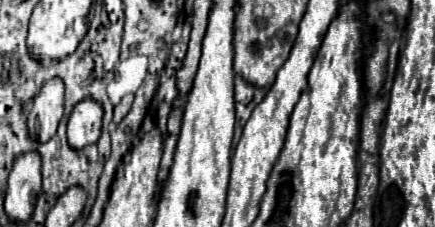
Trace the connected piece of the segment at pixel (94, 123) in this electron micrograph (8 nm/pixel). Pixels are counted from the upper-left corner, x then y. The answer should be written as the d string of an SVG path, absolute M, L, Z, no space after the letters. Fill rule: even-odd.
M91 99L81 101L67 123L67 141L73 149L83 149L87 145L95 145L101 135L101 105Z

